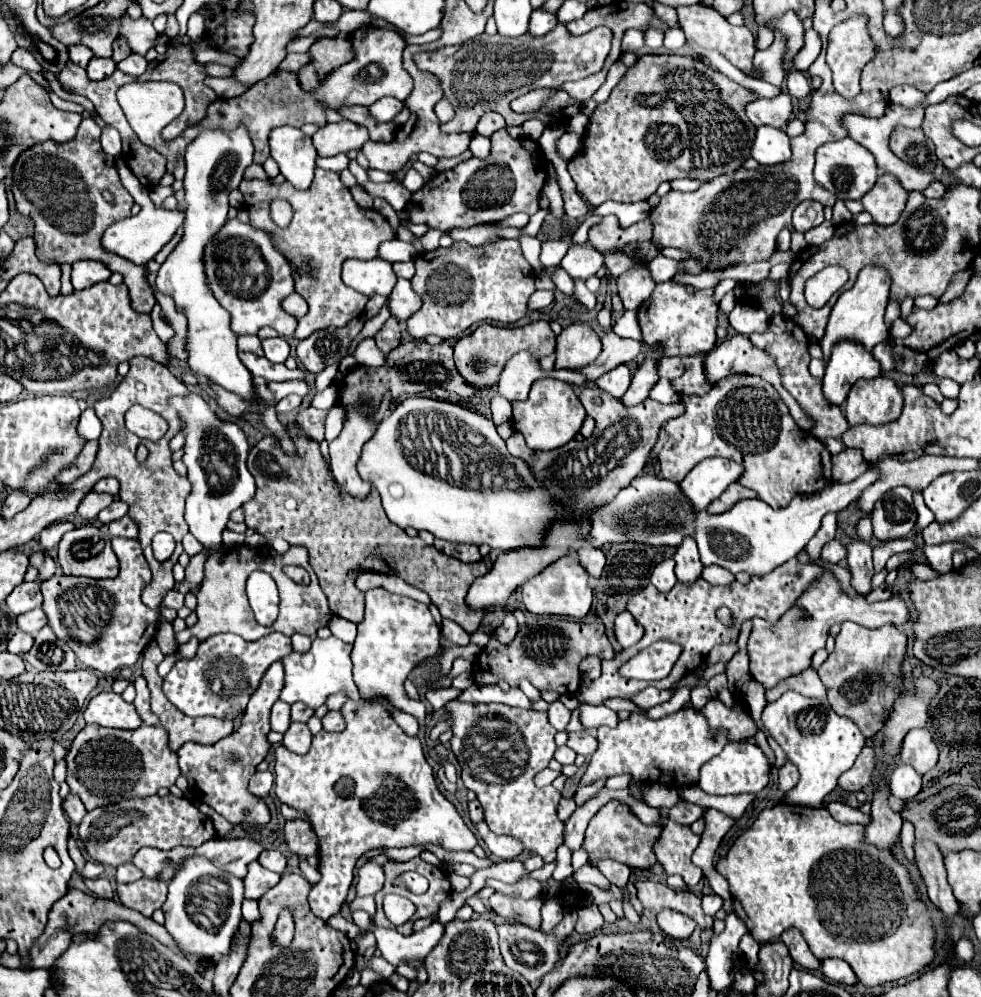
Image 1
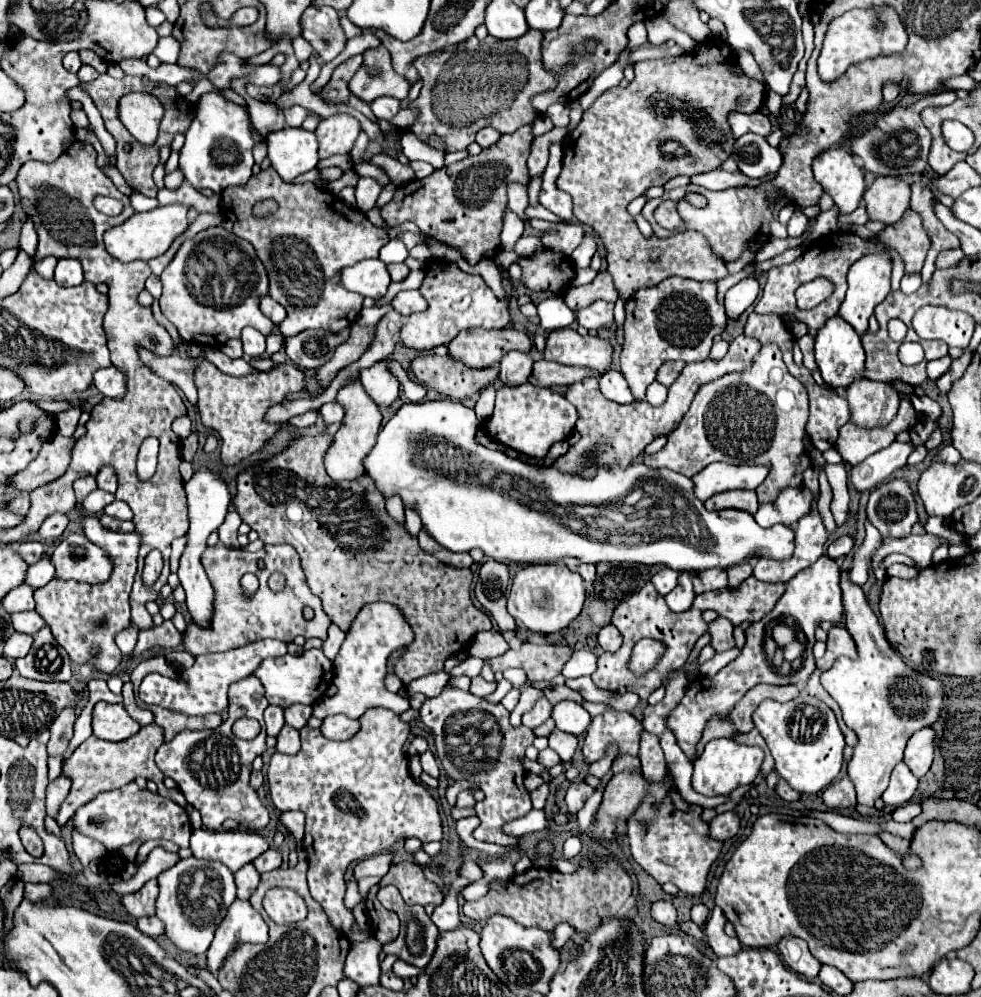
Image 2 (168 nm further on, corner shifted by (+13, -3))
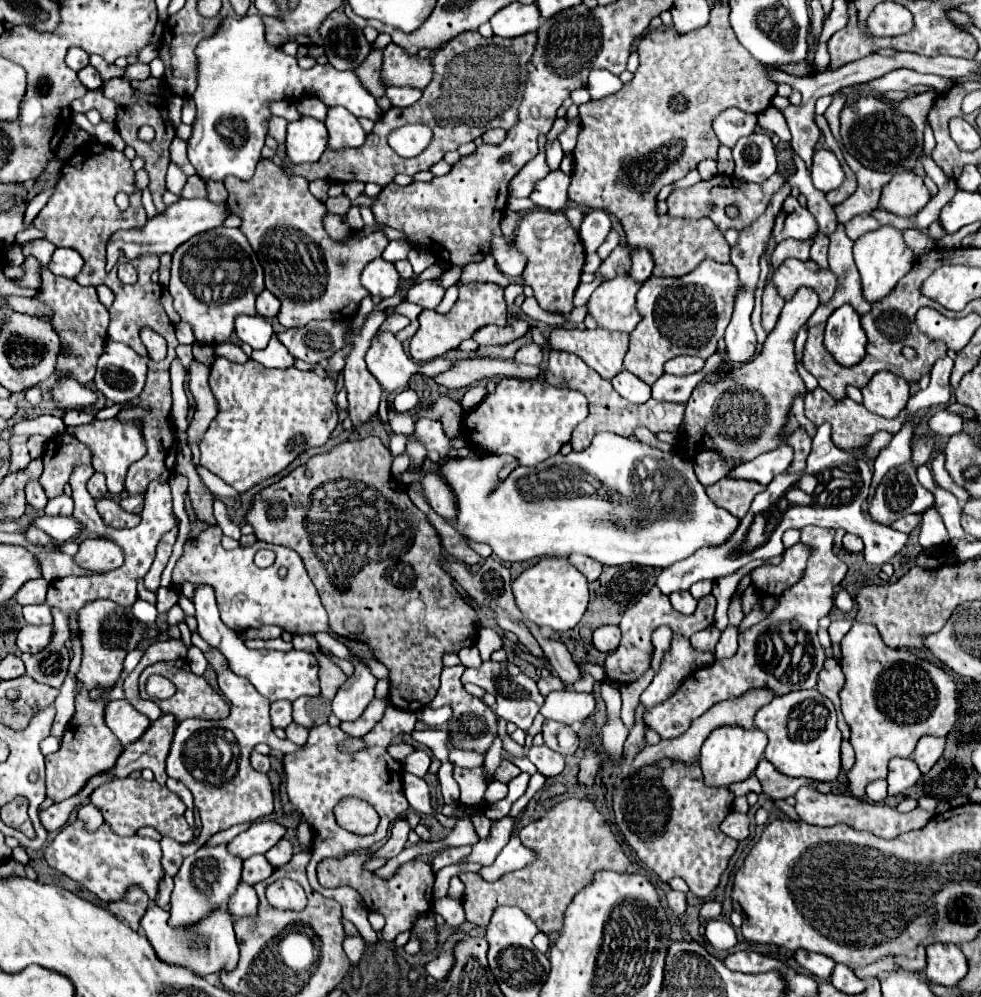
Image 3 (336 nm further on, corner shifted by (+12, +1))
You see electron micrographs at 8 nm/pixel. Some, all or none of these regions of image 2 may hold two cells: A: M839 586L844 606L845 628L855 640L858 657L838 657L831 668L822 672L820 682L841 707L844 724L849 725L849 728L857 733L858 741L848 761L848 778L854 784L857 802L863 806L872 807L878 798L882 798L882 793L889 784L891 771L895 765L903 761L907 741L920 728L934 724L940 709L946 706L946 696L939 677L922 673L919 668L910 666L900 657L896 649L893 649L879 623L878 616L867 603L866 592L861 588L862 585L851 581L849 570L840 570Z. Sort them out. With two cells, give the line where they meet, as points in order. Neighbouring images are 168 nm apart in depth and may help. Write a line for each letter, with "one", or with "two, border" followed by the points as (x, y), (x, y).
A: one

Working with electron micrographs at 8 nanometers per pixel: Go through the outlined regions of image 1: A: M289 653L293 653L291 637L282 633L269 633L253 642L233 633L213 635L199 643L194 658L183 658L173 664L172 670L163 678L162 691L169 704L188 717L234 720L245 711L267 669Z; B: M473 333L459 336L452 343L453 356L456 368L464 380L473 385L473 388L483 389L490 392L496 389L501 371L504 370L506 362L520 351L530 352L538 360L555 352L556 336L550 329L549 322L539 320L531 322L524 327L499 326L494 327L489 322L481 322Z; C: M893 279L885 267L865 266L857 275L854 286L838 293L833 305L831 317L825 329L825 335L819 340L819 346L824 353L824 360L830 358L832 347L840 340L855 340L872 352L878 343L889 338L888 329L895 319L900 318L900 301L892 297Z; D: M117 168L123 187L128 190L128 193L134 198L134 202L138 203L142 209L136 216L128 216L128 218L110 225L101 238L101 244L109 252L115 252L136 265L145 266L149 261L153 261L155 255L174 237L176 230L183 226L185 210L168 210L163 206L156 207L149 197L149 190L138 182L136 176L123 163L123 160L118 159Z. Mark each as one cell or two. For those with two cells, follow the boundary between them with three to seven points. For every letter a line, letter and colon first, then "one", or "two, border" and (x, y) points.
A: one
B: one
C: two, border (891, 296), (883, 313), (883, 321), (889, 327)
D: one

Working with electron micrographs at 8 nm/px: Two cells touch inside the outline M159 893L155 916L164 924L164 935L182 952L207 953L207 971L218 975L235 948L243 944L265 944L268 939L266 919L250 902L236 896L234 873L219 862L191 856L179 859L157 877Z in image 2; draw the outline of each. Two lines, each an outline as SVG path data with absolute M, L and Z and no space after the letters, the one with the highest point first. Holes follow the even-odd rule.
M191 856L179 859L157 877L159 893L155 916L164 924L164 935L182 952L205 954L227 909L237 899L234 873L219 862Z
M236 899L215 929L213 943L207 950L207 971L218 975L235 948L243 944L265 944L268 939L266 919L251 907L250 902Z

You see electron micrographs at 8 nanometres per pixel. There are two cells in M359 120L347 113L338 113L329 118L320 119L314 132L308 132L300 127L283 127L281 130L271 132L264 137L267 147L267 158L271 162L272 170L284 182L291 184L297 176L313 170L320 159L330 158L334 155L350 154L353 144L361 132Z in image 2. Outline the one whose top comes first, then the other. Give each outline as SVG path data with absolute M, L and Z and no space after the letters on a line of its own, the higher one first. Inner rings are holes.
M338 113L320 119L314 130L318 142L319 159L334 155L349 155L362 130L359 125L359 120L347 113Z
M283 127L264 137L272 170L291 184L297 176L313 170L318 162L318 142L314 132L300 127Z

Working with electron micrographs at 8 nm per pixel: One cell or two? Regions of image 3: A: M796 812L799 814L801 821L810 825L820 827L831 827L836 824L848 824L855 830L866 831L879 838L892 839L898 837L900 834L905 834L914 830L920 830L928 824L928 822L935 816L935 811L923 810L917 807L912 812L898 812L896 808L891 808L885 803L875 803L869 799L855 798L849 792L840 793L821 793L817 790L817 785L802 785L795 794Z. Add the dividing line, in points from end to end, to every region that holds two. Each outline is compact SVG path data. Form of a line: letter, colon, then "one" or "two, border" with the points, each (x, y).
A: one

